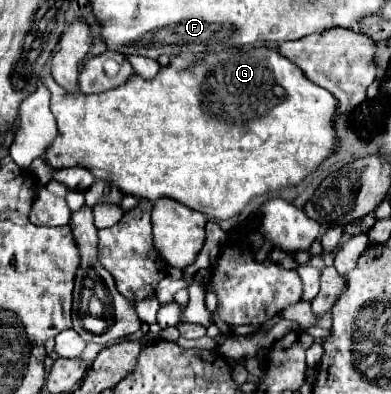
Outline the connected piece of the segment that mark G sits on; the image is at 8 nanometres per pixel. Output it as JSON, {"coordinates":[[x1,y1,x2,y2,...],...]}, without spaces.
{"coordinates":[[236,46,236,48,230,48,230,50,218,52,216,56,214,54,202,54,200,60,186,62,186,66,192,66,192,68,182,68,182,66,174,66,174,64,170,64,166,68,160,68,156,78,152,78,152,80,144,80,142,76,132,74,126,84,122,84,114,90,108,90,108,92,100,92,100,94,82,94,82,92,68,94,52,80,52,76,48,76,48,90,52,92,52,112,54,112,56,122,58,122,58,136,54,138,52,146,46,152,46,162,52,168,82,166,82,168,88,168,98,180,110,180,124,194,134,194,134,196,146,198,150,202,154,202,162,196,168,196,168,198,174,198,174,200,186,204,192,210,198,210,198,212,206,214,208,218,228,220,228,218,238,216,254,196,264,194,266,190,268,192,270,190,282,190,286,186,300,184,324,160,328,160,330,156,336,154,338,138,336,138,336,128,334,126,336,126,336,114,338,114,338,100,328,90,324,90,320,86,314,86,300,72,298,66,294,66,290,60,286,60,276,50,270,50,270,48,240,50]]}

